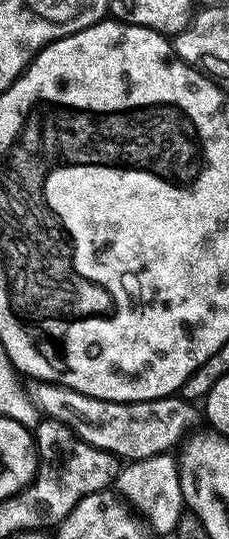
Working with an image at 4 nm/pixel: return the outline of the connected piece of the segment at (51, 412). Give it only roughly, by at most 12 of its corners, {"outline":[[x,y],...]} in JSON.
{"outline":[[38,382],[32,399],[126,462],[177,449],[200,416],[178,394],[135,404]]}

